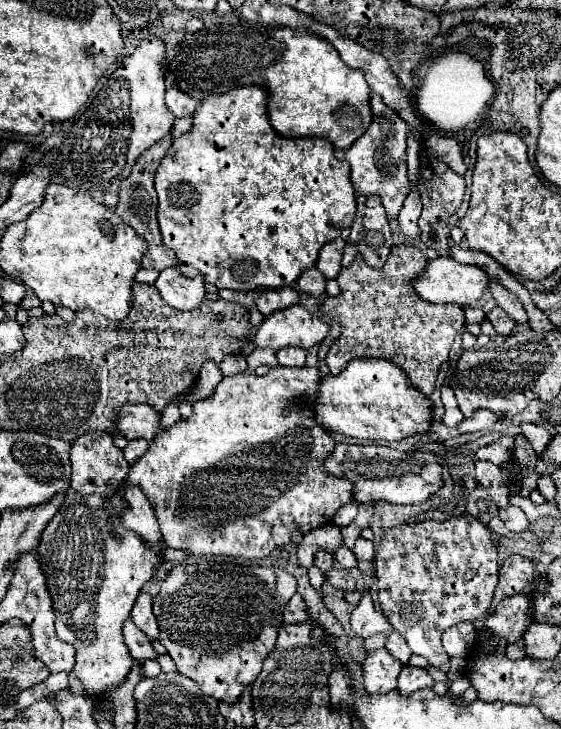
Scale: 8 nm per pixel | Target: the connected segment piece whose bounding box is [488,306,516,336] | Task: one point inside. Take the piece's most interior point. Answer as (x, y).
(504, 325)

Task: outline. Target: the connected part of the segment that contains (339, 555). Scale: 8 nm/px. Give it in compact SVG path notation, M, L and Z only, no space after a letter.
M348 546L338 548L336 554L334 554L334 558L336 558L336 562L338 562L342 568L356 568L356 564L358 564L356 556L352 554L352 550L350 550Z

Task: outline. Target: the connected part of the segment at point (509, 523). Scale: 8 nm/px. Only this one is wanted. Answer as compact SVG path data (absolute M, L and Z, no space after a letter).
M506 506L506 508L500 508L498 510L498 516L500 520L506 524L506 528L514 534L520 534L522 530L528 528L528 520L526 520L526 514L516 508L516 506Z

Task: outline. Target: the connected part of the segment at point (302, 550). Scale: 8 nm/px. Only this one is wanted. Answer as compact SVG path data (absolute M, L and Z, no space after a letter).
M308 534L304 536L304 540L302 540L302 544L298 546L298 562L300 562L300 566L304 566L304 568L310 568L312 566L312 556L314 556L314 552L310 552L308 550Z

